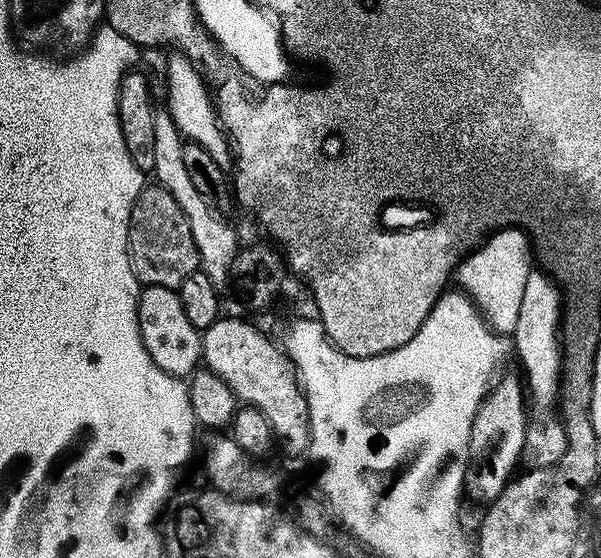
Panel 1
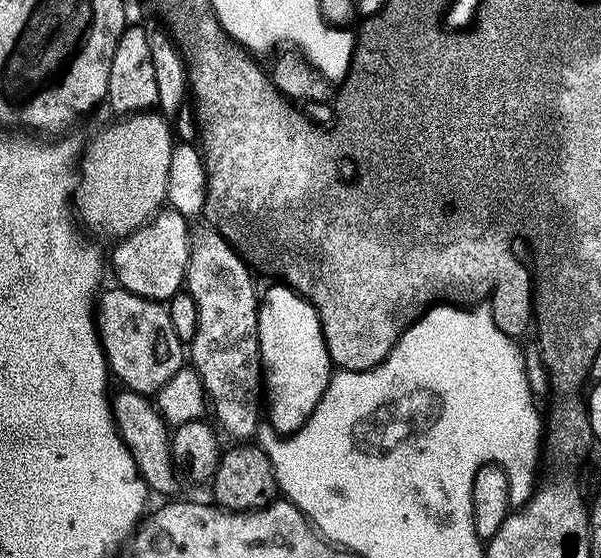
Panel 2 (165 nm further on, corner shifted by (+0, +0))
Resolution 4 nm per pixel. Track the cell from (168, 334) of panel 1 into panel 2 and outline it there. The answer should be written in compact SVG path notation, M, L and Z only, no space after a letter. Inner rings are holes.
M121 286L101 291L98 296L98 331L100 343L104 345L104 354L113 377L121 380L129 392L155 394L161 386L170 382L174 374L186 364L186 348L175 332L167 307L161 301L147 300L138 294L130 293Z

